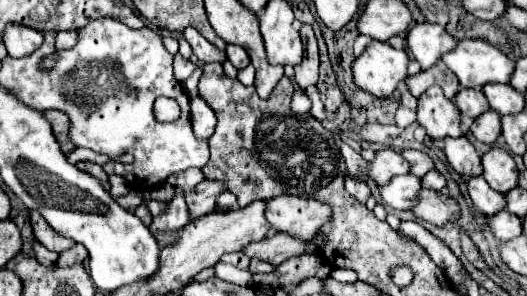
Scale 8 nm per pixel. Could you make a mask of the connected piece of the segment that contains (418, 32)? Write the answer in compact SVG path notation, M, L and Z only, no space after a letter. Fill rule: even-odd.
M416 24L406 36L408 48L414 58L420 62L422 70L432 68L446 52L456 48L456 40L440 24Z

